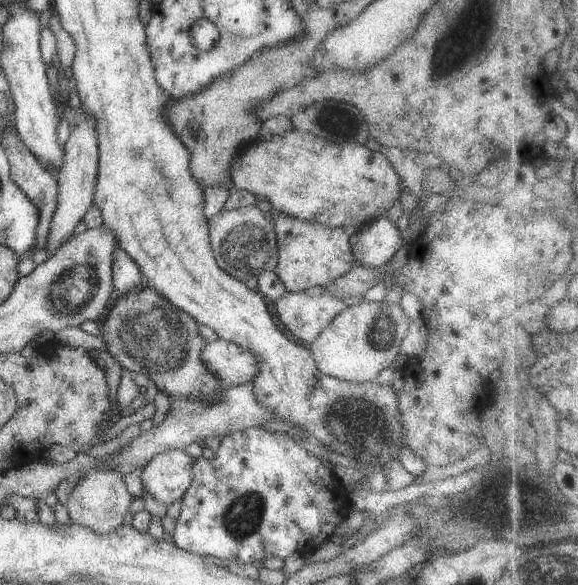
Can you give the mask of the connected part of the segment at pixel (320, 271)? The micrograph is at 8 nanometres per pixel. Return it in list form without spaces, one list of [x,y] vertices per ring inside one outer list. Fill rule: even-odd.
[[[278,210],[272,216],[278,240],[278,265],[274,273],[287,291],[306,292],[319,285],[328,289],[335,279],[348,273],[356,264],[347,230],[303,222]]]

